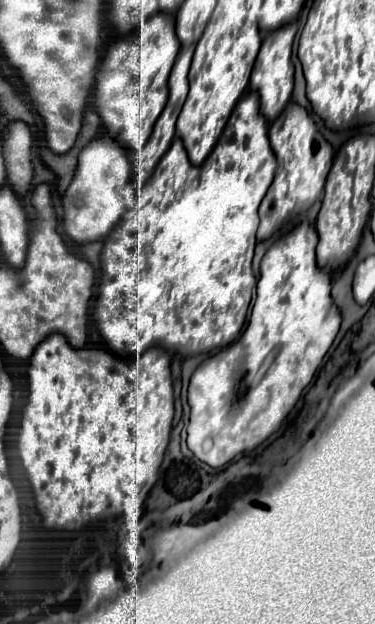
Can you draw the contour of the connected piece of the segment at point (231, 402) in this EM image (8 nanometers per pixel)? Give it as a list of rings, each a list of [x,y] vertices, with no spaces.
[[[302,222],[296,230],[292,230],[286,238],[280,238],[264,254],[260,264],[260,280],[256,286],[256,304],[252,308],[248,328],[240,340],[216,356],[204,360],[190,378],[188,448],[198,460],[206,462],[212,468],[220,468],[228,464],[236,454],[252,450],[282,426],[284,418],[300,400],[302,390],[312,382],[316,370],[322,366],[322,360],[338,334],[340,312],[330,296],[330,274],[320,270],[316,264],[316,244],[316,230]]]

